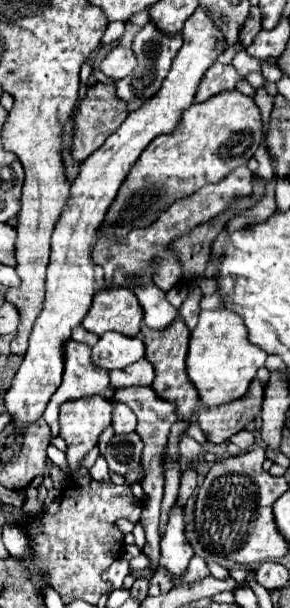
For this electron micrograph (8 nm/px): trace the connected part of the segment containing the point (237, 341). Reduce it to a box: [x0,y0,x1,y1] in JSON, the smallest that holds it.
[187,308,267,406]

